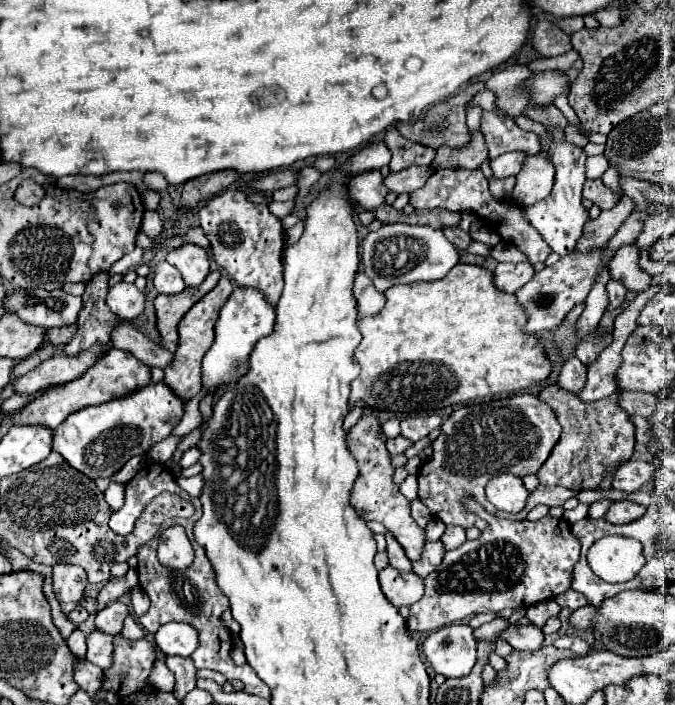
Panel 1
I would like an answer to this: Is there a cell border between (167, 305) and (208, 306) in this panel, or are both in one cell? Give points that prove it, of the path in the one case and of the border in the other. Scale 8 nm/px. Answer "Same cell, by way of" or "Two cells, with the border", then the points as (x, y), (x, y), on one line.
Two cells, with the border (173, 353), (178, 349), (179, 344), (178, 324), (187, 314), (187, 311), (190, 311), (190, 308), (196, 302), (199, 302), (216, 286), (223, 275)

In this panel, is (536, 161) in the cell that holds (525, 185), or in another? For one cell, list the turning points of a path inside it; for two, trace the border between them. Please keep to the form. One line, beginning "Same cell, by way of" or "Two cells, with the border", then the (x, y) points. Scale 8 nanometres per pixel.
Same cell, by way of (529, 173)

